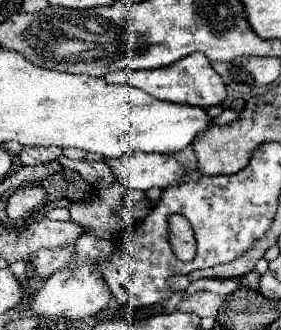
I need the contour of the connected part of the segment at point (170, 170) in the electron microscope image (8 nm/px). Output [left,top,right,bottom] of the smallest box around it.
[107,152,185,190]

